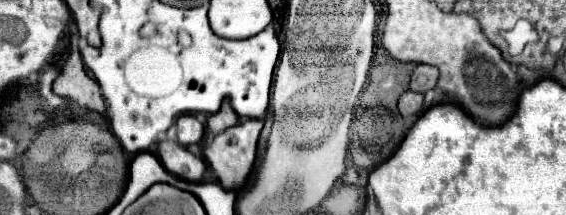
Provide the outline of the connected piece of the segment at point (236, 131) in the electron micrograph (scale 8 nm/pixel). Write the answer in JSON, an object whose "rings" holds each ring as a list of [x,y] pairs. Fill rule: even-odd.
{"rings":[[[251,118],[217,134],[207,144],[207,162],[225,184],[225,188],[243,188],[251,174],[257,150],[257,138],[263,128],[261,118]],[[235,138],[235,144],[229,140]]]}

